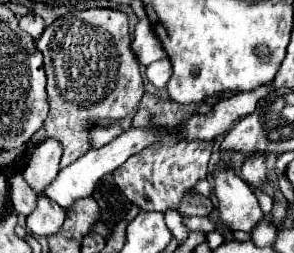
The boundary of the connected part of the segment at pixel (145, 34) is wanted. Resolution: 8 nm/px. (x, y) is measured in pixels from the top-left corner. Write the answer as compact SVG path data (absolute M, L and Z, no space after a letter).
M142 17L136 25L136 31L134 31L134 41L132 41L132 51L134 55L138 57L138 61L142 65L150 65L154 61L160 61L166 57L158 37L154 35L154 29L148 21L148 17Z

